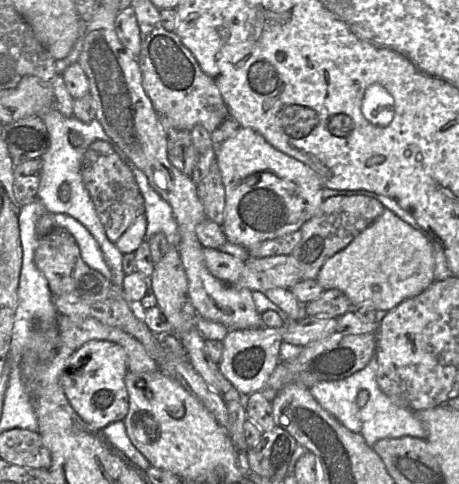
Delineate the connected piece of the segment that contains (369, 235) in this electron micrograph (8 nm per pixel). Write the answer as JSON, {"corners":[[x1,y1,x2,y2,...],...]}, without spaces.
{"corners":[[386,209,381,216,363,230,346,248,328,259,316,280,325,289,342,291,355,307,372,306,377,311,390,311,406,299,426,290,434,280,435,258,432,241]]}

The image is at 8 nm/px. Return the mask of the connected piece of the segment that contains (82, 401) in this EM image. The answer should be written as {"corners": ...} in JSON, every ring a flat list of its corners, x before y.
{"corners":[[91,340,69,357,60,379,67,400,80,418,94,428,103,429,113,422,122,421,128,413,129,400,124,382,127,371,127,357,122,346,106,340]]}

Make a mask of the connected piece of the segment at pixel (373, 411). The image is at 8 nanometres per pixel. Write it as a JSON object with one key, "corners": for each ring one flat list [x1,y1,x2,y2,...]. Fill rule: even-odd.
{"corners":[[374,355,365,368,346,378,314,384,310,388,311,394,341,424,352,432,359,433,370,447,383,438,412,436,427,440,428,432,415,412,396,405,381,391,376,380,377,369,377,358],[362,390,368,392,369,399,365,406,359,407,357,395]]}

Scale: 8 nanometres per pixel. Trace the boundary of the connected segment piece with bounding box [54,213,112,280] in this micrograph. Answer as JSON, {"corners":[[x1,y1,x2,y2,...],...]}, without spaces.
{"corners":[[65,213,54,214,55,226,67,230,76,240,83,261,100,272,108,280,112,273,107,266,102,251,89,230,78,220]]}

